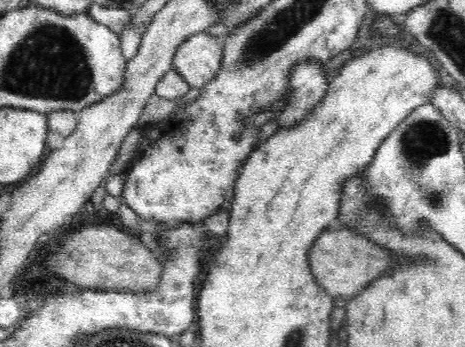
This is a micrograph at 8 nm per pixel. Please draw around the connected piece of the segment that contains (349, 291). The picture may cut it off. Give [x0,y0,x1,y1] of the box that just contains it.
[309,225,402,299]

